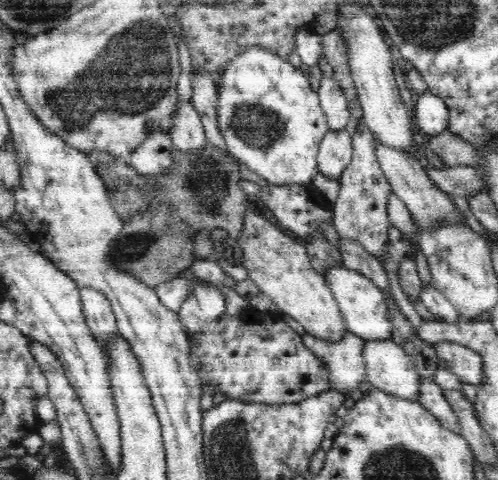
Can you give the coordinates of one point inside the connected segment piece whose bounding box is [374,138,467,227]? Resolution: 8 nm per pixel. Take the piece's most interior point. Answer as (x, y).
(408, 177)

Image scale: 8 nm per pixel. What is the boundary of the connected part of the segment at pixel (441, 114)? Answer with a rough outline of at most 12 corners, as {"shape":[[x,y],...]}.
{"shape":[[433,93],[420,95],[414,108],[422,134],[448,128],[449,110]]}

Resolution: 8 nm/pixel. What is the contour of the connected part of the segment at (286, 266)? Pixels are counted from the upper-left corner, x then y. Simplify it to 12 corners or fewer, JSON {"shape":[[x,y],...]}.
{"shape":[[260,214],[230,256],[315,337],[347,322],[305,244]]}

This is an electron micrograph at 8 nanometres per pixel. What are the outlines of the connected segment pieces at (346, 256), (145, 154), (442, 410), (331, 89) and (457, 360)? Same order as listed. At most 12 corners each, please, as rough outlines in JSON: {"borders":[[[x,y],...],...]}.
{"borders":[[[339,238],[343,266],[393,298],[382,263],[360,243]],[[153,130],[126,162],[144,176],[173,166],[171,136]],[[421,379],[417,401],[454,434],[461,426],[443,388]],[[322,77],[317,97],[327,125],[347,129],[347,99],[333,77]],[[450,341],[433,347],[462,383],[480,386],[477,352]]]}

